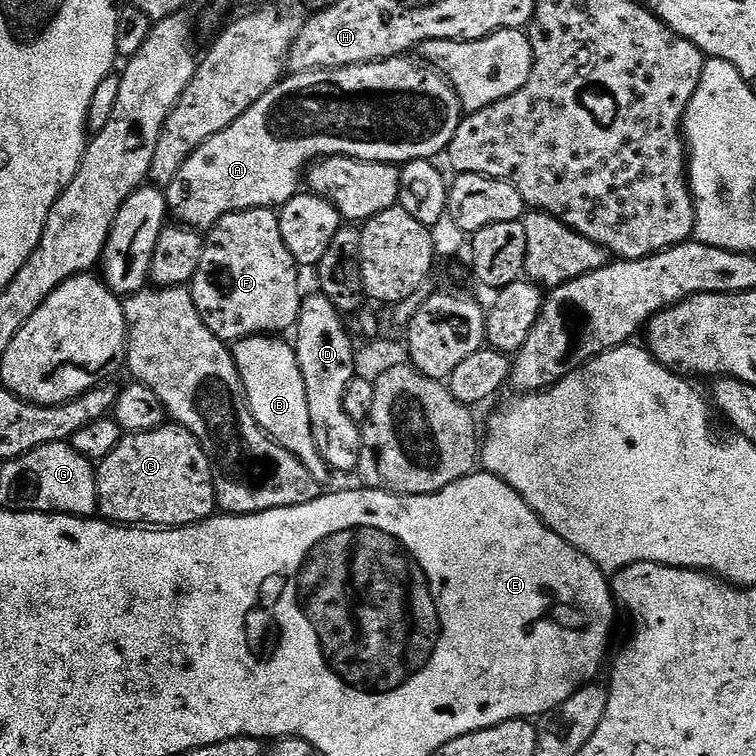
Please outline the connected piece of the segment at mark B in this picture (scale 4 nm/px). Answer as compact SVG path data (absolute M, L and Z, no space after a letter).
M265 334L237 340L231 345L231 350L234 362L238 366L244 395L248 397L248 409L254 414L258 426L262 426L262 430L271 440L290 450L290 454L294 454L294 458L298 458L302 466L306 466L306 470L314 474L314 478L320 485L327 485L330 469L328 463L322 458L322 454L318 454L318 446L314 442L314 430L310 426L310 406L306 402L306 382L302 382L302 370L298 366L295 347L289 341L287 344L284 338Z

